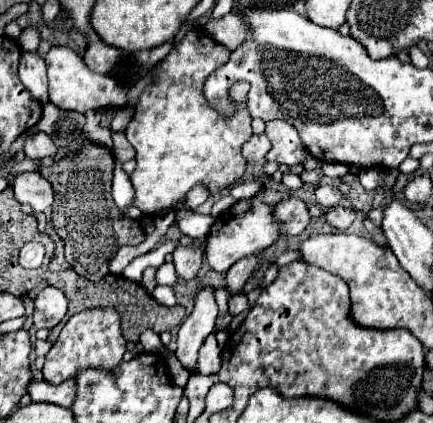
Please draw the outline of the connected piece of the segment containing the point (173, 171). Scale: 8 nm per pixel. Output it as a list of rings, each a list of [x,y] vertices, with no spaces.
[[[190,30],[172,48],[172,52],[152,70],[154,80],[140,94],[134,116],[126,128],[126,138],[136,148],[136,170],[130,174],[130,182],[136,192],[134,204],[144,214],[158,216],[164,210],[174,208],[178,202],[186,198],[190,188],[196,184],[206,184],[210,194],[216,194],[240,182],[246,170],[246,160],[240,154],[240,146],[252,136],[252,126],[250,126],[252,118],[246,110],[246,94],[250,90],[250,83],[240,80],[230,86],[230,96],[236,102],[236,114],[232,118],[222,118],[218,110],[214,110],[204,96],[206,78],[212,72],[216,72],[220,66],[224,66],[228,58],[230,58],[230,50],[224,50],[224,46],[214,42],[206,32]]]

